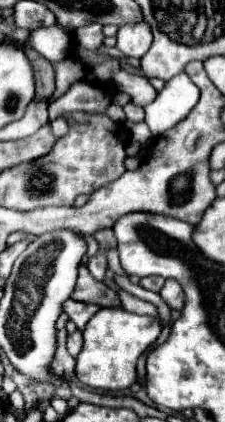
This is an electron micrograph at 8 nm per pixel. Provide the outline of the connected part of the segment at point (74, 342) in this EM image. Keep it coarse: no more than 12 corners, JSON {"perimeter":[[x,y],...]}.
{"perimeter":[[82,333],[68,335],[68,353],[78,357],[84,347]]}

